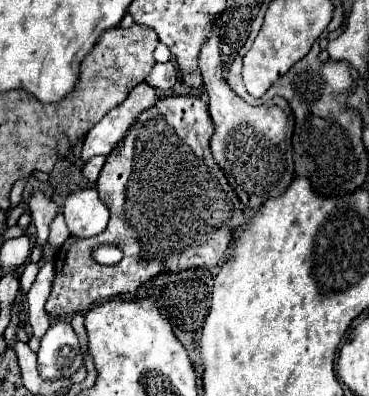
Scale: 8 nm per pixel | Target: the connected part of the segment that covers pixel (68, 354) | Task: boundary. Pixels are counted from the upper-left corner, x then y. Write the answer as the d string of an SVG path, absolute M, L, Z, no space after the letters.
M62 320L49 327L41 339L37 363L39 373L45 379L63 379L79 371L83 365L83 355L70 322Z

